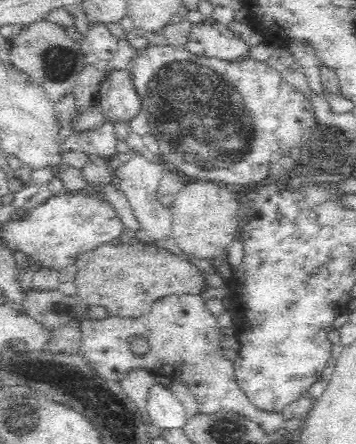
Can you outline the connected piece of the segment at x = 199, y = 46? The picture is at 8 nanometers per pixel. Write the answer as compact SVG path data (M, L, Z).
M213 17L191 26L187 42L181 47L194 56L216 58L224 62L243 62L252 53L240 35Z

